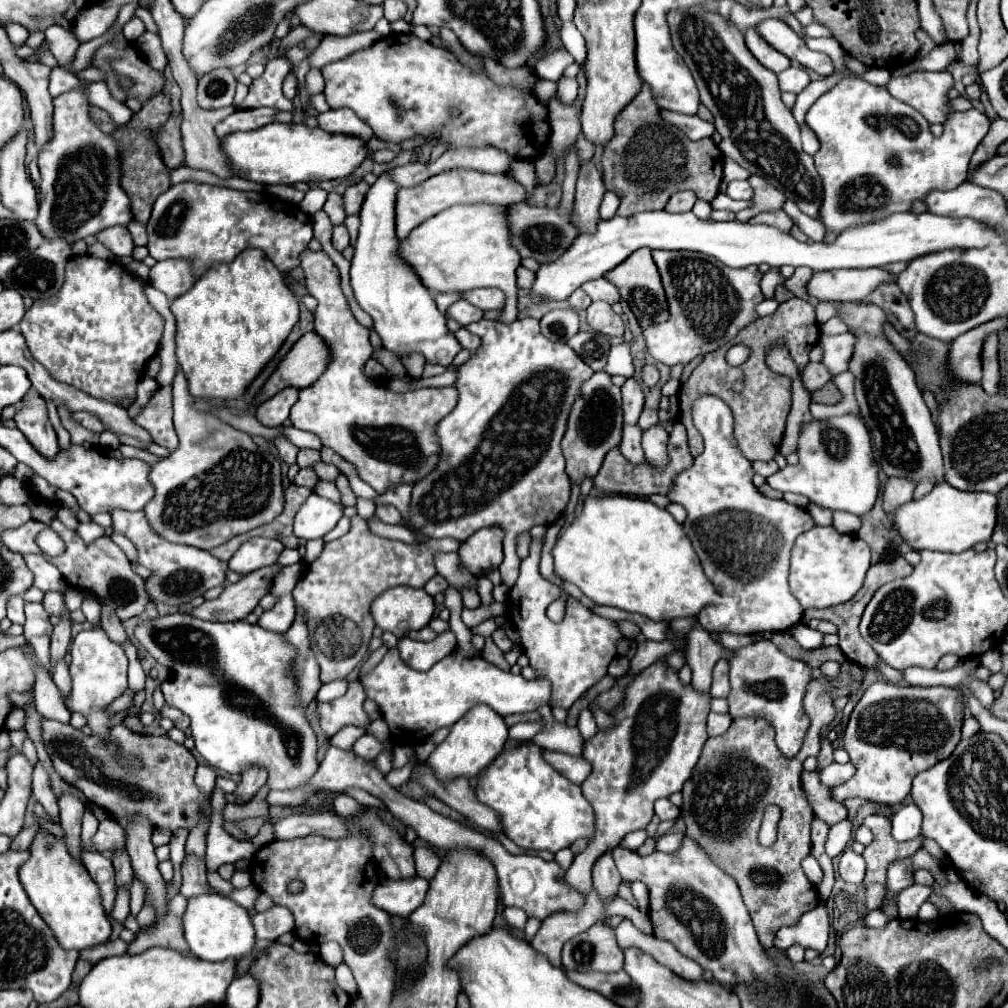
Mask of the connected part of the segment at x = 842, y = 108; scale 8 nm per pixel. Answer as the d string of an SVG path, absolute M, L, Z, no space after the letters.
M846 78L822 94L808 110L806 124L820 140L820 150L814 154L814 164L824 186L820 220L836 234L848 226L888 216L890 212L906 212L914 200L922 200L930 190L952 190L960 186L968 176L968 164L976 146L990 128L986 114L972 108L968 112L952 112L952 118L944 122L942 136L936 138L920 112L892 98L886 88L868 84L860 78Z

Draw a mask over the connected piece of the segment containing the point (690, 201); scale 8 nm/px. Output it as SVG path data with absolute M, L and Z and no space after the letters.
M676 192L668 204L666 204L666 210L668 212L690 212L692 206L696 202L696 196L694 192Z

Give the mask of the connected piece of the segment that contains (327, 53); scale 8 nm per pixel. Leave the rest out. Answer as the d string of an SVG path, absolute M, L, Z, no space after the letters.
M368 30L368 32L358 32L354 36L324 36L320 46L310 54L310 66L322 68L330 62L336 60L344 60L348 56L352 56L354 52L360 52L362 48L370 48L374 42L378 42L382 38L380 32L376 30Z

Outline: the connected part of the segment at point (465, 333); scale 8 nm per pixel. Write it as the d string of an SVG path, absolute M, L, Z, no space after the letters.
M460 328L460 330L456 332L456 338L458 338L458 342L462 344L462 348L468 348L470 352L476 352L476 348L478 348L478 344L480 344L480 338L474 336L468 328Z

